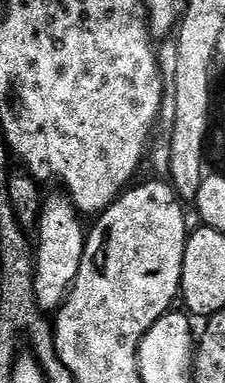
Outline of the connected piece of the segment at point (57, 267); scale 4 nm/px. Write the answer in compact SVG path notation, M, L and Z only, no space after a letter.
M65 194L48 195L43 202L39 215L37 239L34 241L35 250L35 281L33 290L37 298L39 311L44 314L54 314L66 300L71 290L71 283L77 278L77 270L81 270L81 254L85 254L87 232L81 213L75 204Z

